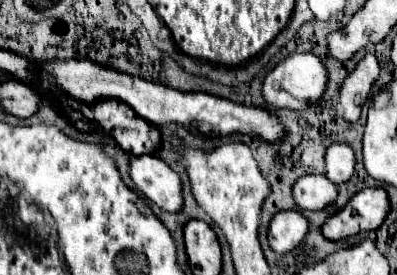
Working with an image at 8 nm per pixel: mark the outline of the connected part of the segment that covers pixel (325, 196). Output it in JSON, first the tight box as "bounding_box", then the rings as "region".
{"bounding_box":[294,175,338,209],"region":[[[304,175],[294,185],[294,201],[298,209],[326,209],[338,197],[338,185],[326,175]]]}

